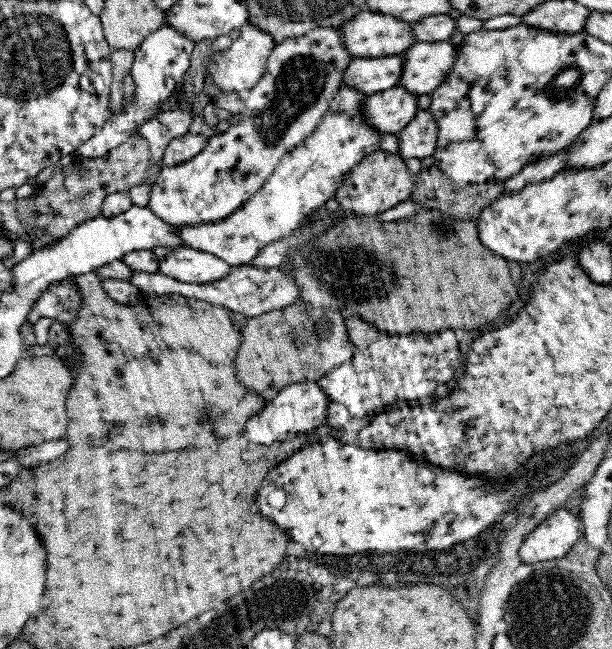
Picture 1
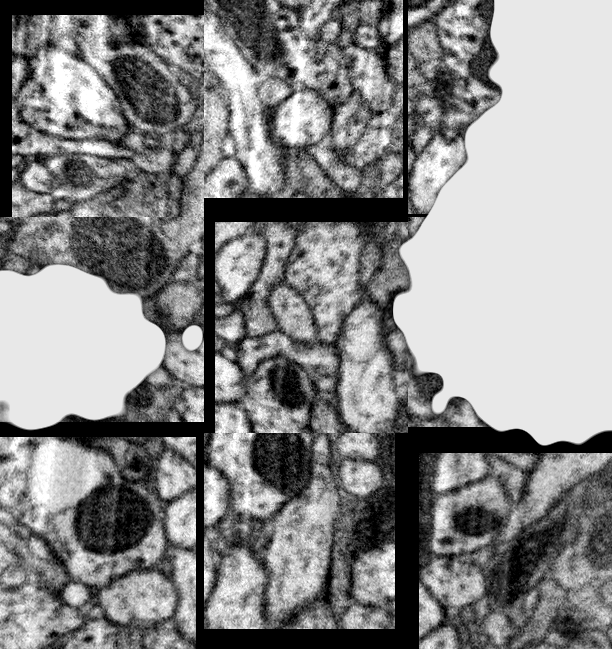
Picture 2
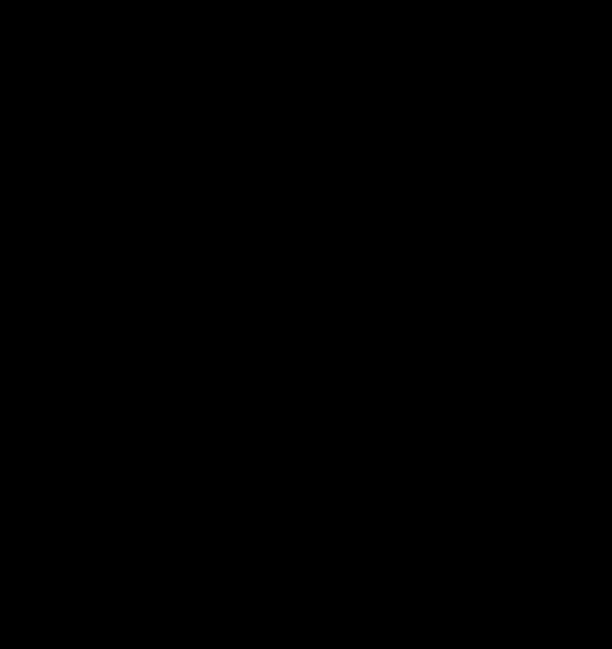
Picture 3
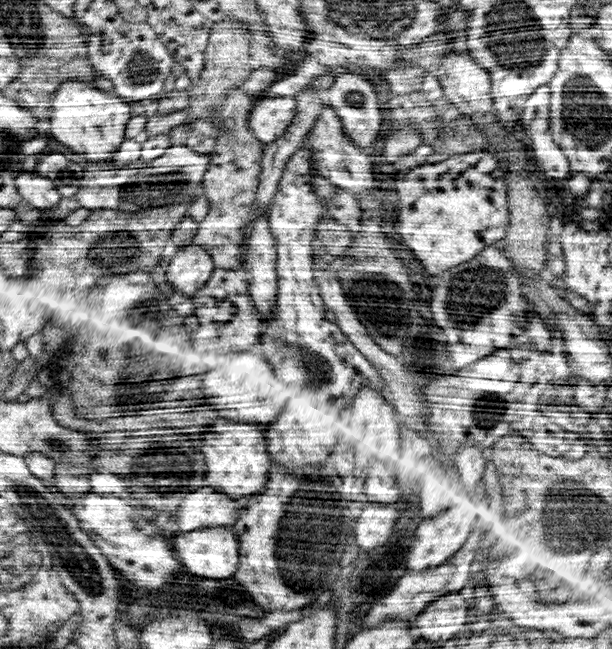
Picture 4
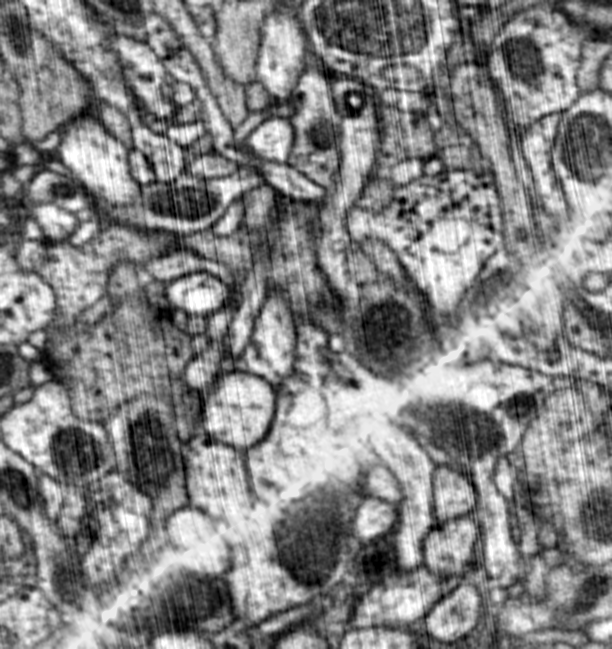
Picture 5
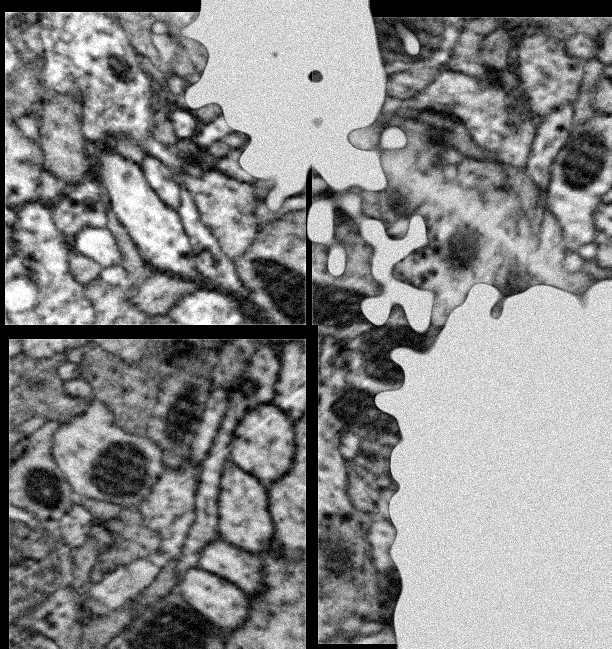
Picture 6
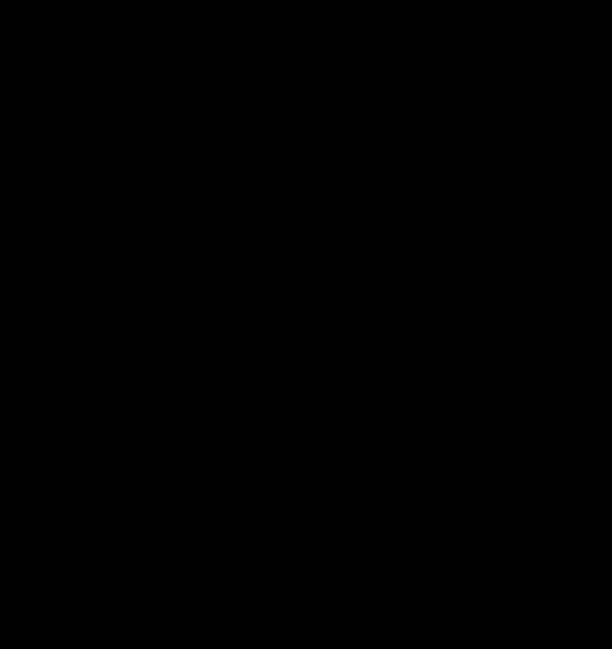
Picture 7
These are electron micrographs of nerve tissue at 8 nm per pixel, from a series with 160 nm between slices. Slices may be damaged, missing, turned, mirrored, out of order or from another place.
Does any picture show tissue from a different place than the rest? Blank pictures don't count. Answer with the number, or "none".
1

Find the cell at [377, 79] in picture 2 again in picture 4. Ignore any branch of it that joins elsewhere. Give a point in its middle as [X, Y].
[353, 97]

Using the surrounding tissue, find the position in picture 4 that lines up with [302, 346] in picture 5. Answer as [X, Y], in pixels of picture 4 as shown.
[298, 325]

